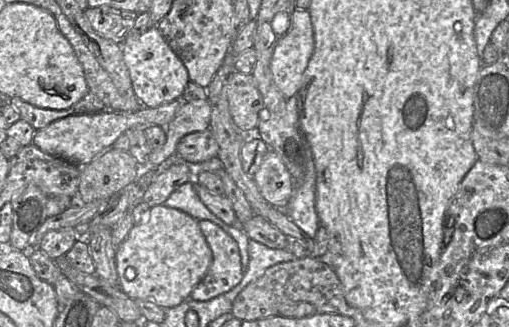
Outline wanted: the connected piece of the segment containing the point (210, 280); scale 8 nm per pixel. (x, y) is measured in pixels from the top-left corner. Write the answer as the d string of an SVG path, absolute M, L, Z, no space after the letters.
M198 220L198 224L212 251L212 262L205 277L192 290L190 299L208 301L238 285L243 272L235 240L208 220Z

